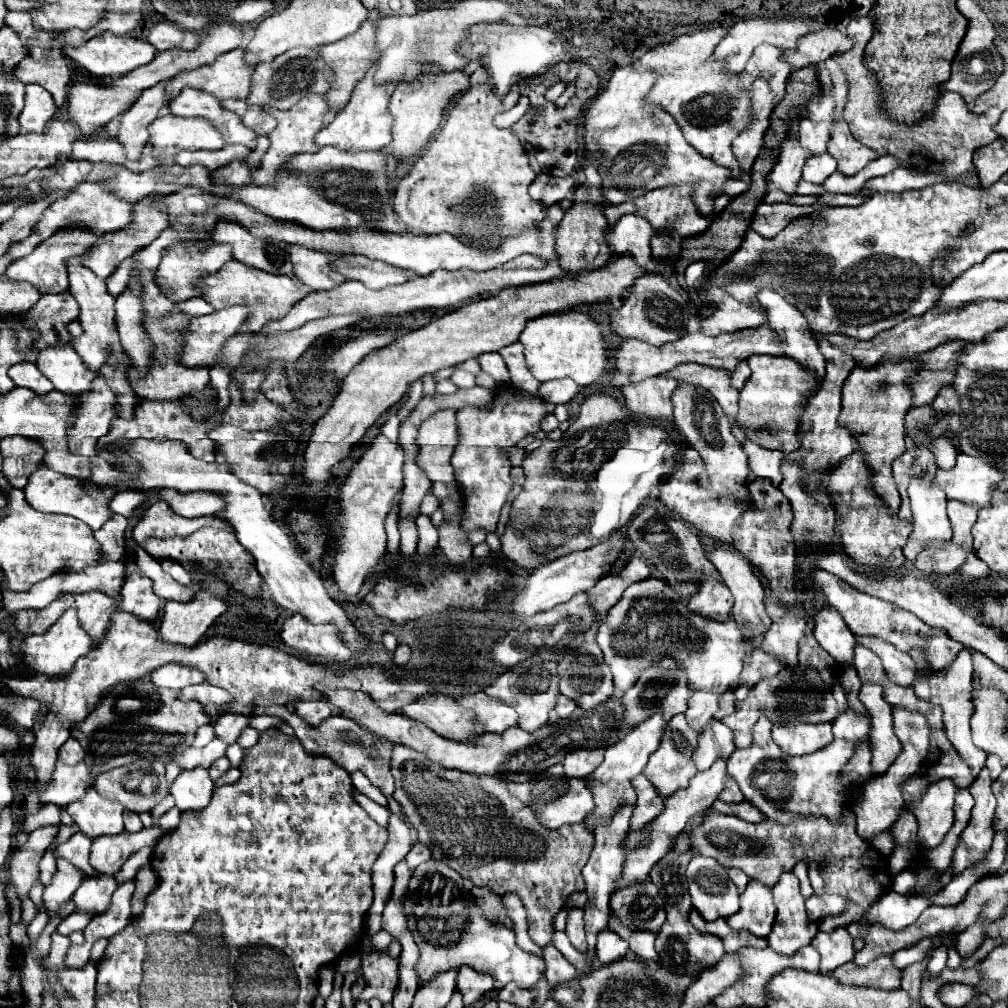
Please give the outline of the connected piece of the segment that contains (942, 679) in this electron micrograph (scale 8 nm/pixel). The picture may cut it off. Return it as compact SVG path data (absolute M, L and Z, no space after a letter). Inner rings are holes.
M958 653L958 659L956 659L956 663L952 663L948 667L948 673L936 673L936 677L932 677L932 681L924 681L924 679L916 681L914 693L924 701L942 707L944 729L946 729L948 741L954 745L958 755L966 761L966 765L972 771L972 777L976 779L984 767L986 753L972 743L972 729L970 729L970 717L974 713L974 705L972 705L972 659L968 657L968 653Z

